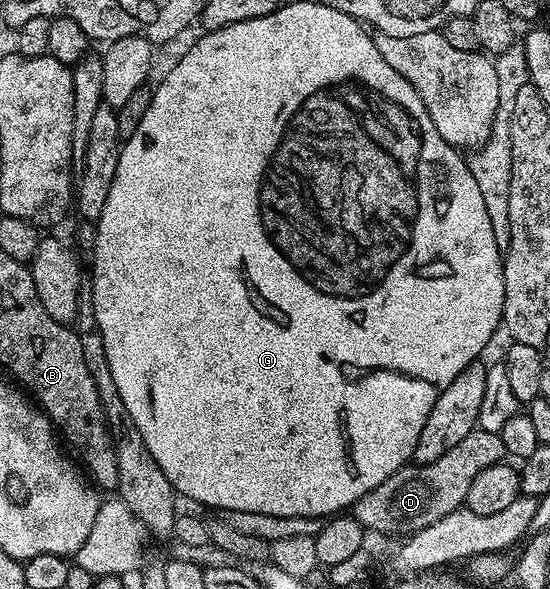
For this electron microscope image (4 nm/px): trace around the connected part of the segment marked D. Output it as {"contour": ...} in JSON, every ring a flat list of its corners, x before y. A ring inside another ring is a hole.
{"contour":[[476,427,474,432,465,434,465,438,461,438,453,450,441,454,437,462,411,462,398,468,392,476,385,478,385,482,381,482,381,486,358,500,353,506,354,518,368,533,384,532,387,536,406,538,412,532,425,530,425,526,445,518,445,514,460,507,469,494,469,482,473,482,481,470,500,463,504,456,499,434]]}

